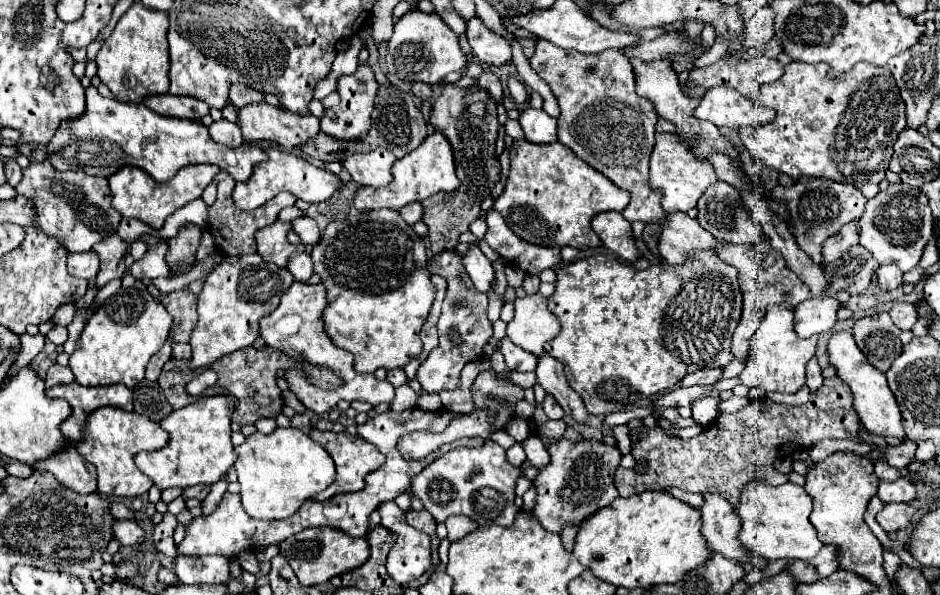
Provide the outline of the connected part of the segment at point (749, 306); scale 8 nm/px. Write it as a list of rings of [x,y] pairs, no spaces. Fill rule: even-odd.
[[[764,241],[760,245],[760,251],[752,251],[752,247],[748,247],[748,245],[722,243],[720,251],[716,251],[716,253],[724,263],[738,269],[738,283],[740,283],[740,289],[742,289],[742,295],[744,295],[744,309],[742,309],[742,319],[740,319],[740,323],[736,327],[736,333],[734,333],[732,353],[734,353],[734,357],[746,359],[748,339],[758,329],[760,319],[764,317],[764,311],[766,311],[768,303],[786,301],[786,303],[792,303],[796,307],[804,299],[808,299],[810,293],[808,293],[808,287],[804,287],[804,283],[786,267],[786,261],[784,261],[782,253],[770,249],[768,241]]]

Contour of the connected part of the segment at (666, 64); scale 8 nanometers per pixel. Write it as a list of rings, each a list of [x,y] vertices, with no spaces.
[[[630,57],[630,63],[634,67],[634,75],[636,75],[636,93],[644,99],[648,99],[654,107],[654,113],[660,117],[660,119],[666,119],[670,123],[676,125],[676,135],[690,145],[692,153],[702,159],[702,161],[708,161],[710,155],[714,153],[722,153],[722,155],[728,155],[736,167],[742,165],[740,161],[740,153],[738,149],[720,133],[720,129],[712,123],[700,123],[694,119],[692,115],[692,103],[700,103],[702,97],[696,97],[696,99],[690,99],[682,93],[680,85],[678,85],[678,75],[676,71],[672,69],[672,61],[670,59],[660,59],[660,61],[650,61],[650,63],[644,63],[642,59],[638,57]]]

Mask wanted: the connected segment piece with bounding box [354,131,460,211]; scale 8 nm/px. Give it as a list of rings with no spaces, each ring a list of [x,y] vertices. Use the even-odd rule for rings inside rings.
[[[438,131],[428,135],[424,139],[424,143],[414,149],[412,153],[408,153],[404,159],[398,159],[392,167],[392,181],[386,187],[360,187],[354,195],[354,207],[358,211],[372,211],[372,209],[392,209],[398,211],[408,203],[414,201],[424,201],[430,195],[444,191],[450,193],[456,187],[460,187],[460,181],[456,179],[454,173],[454,161],[452,161],[452,149],[448,147],[448,139],[444,139],[444,135],[440,135]]]

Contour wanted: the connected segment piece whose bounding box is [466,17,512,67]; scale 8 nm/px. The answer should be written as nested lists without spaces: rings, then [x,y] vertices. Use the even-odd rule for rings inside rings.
[[[480,17],[468,21],[468,43],[472,47],[472,53],[482,61],[490,65],[506,65],[512,59],[512,47],[506,39],[500,35],[488,31]]]

